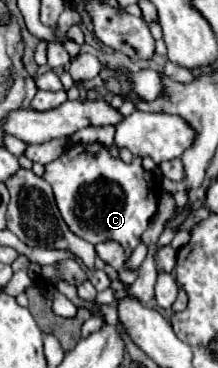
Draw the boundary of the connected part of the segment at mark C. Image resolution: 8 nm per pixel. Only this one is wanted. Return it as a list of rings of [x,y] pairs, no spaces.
[[[98,141],[70,145],[58,159],[44,165],[44,179],[52,185],[56,205],[70,231],[92,245],[116,241],[134,251],[158,209],[160,183],[152,171],[142,167],[142,157],[134,155],[130,163],[124,163]]]

